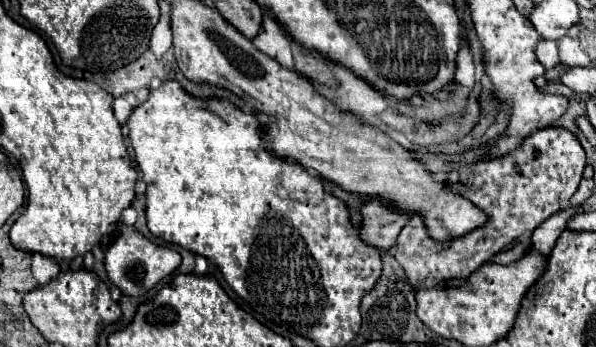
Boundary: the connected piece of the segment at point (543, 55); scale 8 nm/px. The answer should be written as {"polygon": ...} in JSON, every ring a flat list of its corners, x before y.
{"polygon":[[541,38,537,42,537,46,535,46,535,54,537,54,537,60,545,66,545,70,551,70,551,68,557,68,559,66,557,42,551,42,551,40]]}

